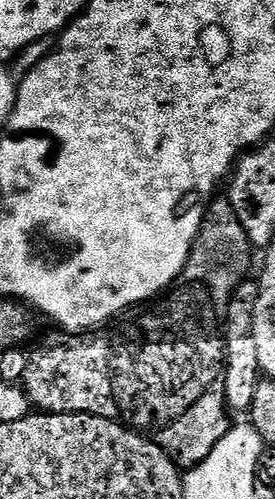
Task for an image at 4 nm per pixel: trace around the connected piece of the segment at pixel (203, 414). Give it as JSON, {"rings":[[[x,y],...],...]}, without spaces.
{"rings":[[[212,199],[178,283],[166,295],[142,310],[124,315],[118,322],[112,323],[106,330],[96,331],[94,335],[55,330],[52,336],[44,338],[40,348],[30,349],[30,372],[26,375],[25,391],[40,413],[89,414],[142,430],[147,439],[161,446],[161,450],[165,450],[165,454],[169,454],[181,470],[195,468],[213,454],[213,448],[221,442],[221,438],[225,438],[229,427],[227,346],[224,340],[227,308],[239,285],[252,275],[253,254],[249,236],[245,234],[245,227],[241,226],[231,201],[219,199]]]}

